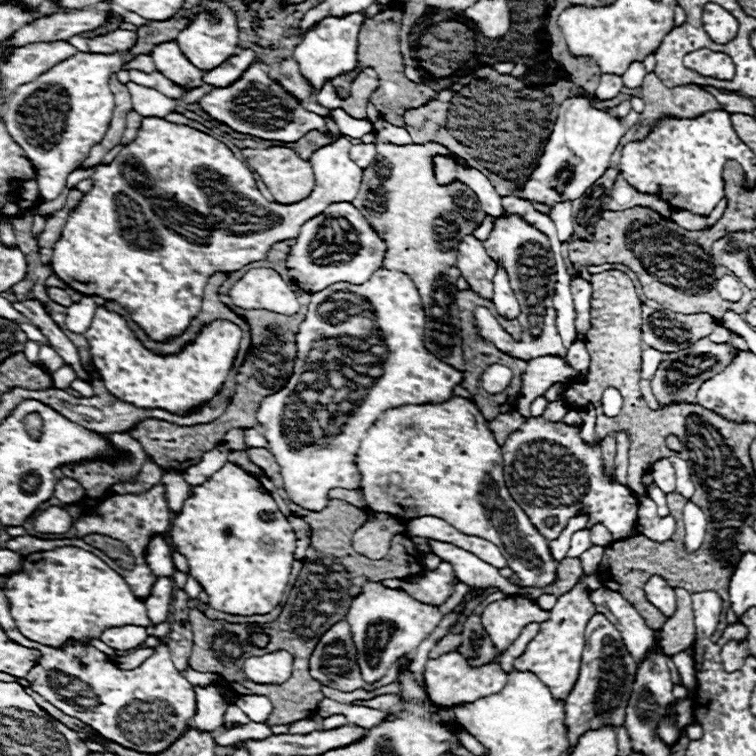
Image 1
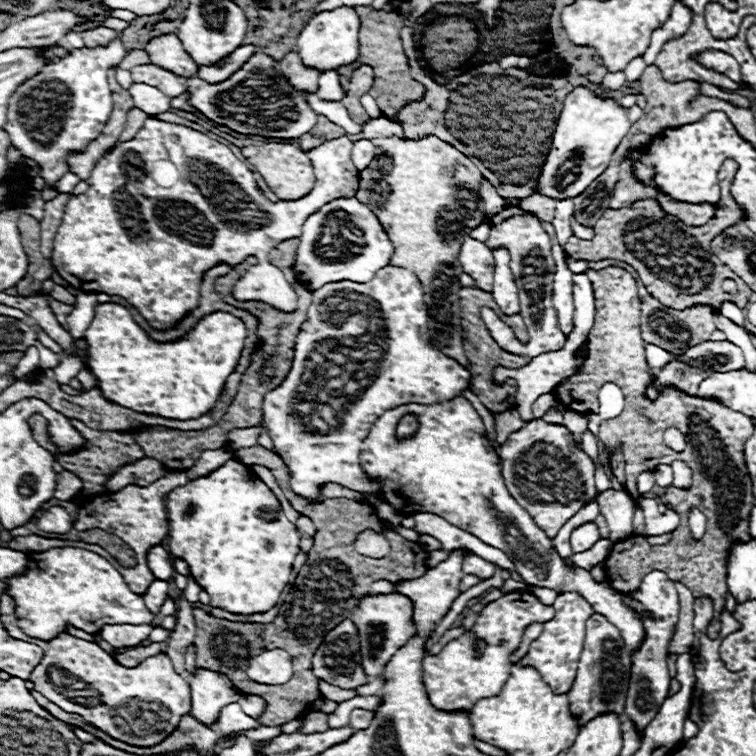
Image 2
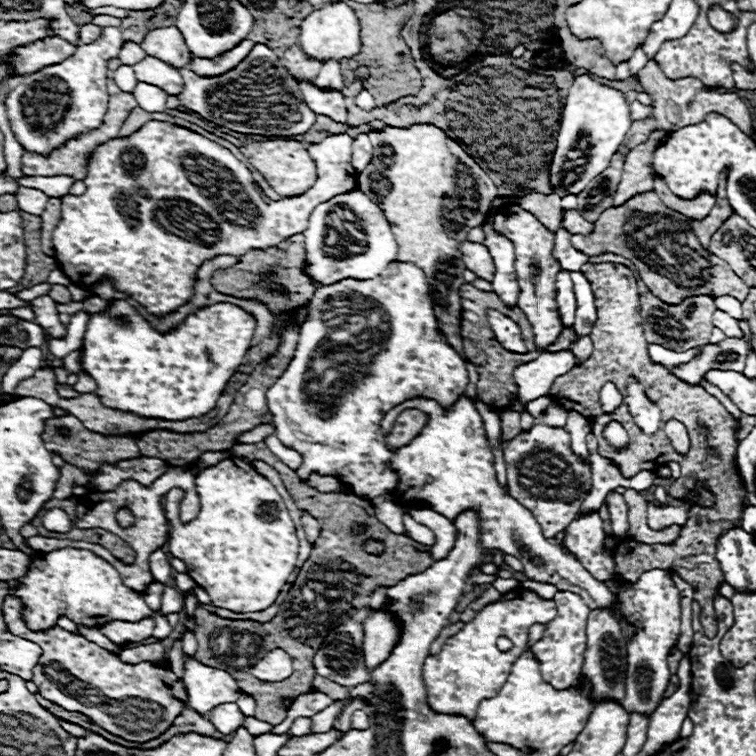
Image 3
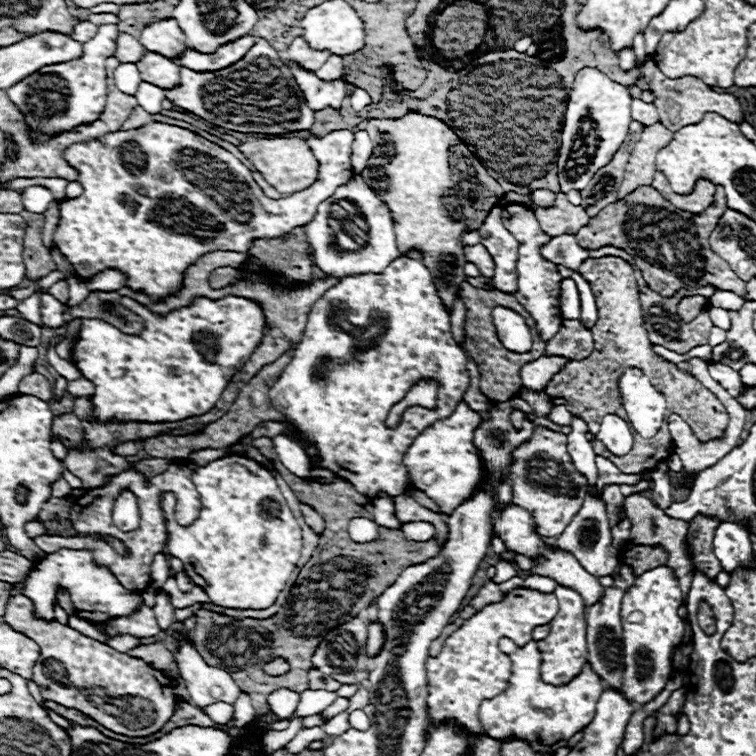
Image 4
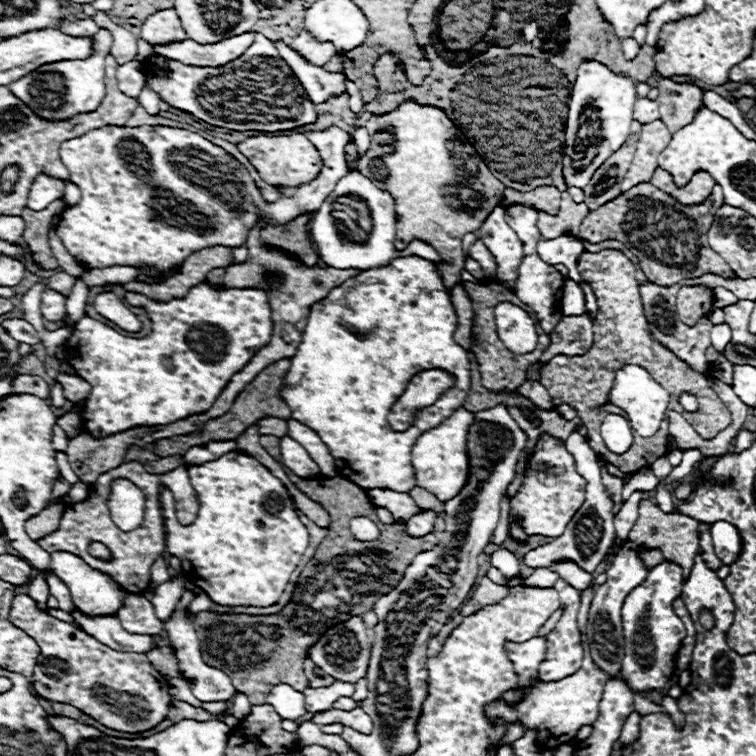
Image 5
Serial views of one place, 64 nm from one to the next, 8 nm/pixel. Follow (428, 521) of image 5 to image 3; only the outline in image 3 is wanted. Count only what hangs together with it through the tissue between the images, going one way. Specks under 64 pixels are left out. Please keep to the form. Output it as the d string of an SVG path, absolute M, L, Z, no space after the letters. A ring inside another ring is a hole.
M404 514L404 528L406 528L406 532L408 532L408 536L410 536L412 540L416 540L416 542L420 542L420 544L426 544L426 546L434 546L436 538L434 538L432 530L428 530L428 528L422 526L422 524L418 524L418 522L416 522L412 516L408 516L408 514Z

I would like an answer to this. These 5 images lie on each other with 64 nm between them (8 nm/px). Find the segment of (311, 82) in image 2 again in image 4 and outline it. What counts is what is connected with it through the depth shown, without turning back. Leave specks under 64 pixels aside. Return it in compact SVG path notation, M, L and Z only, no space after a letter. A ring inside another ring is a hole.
M298 36L298 38L292 42L292 46L288 48L284 62L288 64L288 60L292 60L292 62L296 62L300 68L304 68L304 70L308 70L308 72L316 72L316 70L328 60L328 56L330 56L328 52L310 50L310 48L306 46L304 38Z

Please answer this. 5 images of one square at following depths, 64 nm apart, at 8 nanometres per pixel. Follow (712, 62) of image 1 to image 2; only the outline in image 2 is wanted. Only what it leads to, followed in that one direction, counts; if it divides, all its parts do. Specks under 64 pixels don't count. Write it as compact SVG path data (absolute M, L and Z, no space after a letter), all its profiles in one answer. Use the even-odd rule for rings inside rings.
M704 50L702 54L698 54L698 62L704 64L706 68L726 74L728 78L738 82L741 88L748 88L748 85L742 80L739 64L736 64L736 60L730 54L718 52L718 50Z

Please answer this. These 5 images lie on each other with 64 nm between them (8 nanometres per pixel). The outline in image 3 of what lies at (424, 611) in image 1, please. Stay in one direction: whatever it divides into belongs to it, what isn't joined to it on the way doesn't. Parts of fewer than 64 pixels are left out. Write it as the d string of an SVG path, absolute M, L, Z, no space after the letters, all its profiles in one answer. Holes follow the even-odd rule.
M380 606L378 610L366 608L368 616L362 620L364 628L364 660L366 666L372 670L390 656L392 648L400 640L400 624L394 616Z

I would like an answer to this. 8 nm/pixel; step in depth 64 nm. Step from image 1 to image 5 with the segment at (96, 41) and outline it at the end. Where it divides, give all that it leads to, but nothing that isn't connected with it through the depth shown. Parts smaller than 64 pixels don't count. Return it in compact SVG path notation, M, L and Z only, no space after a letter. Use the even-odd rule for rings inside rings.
M86 18L86 20L76 20L76 22L66 22L64 26L60 26L60 30L64 30L66 34L72 34L76 38L82 38L82 36L94 36L98 32L98 24L90 18Z

